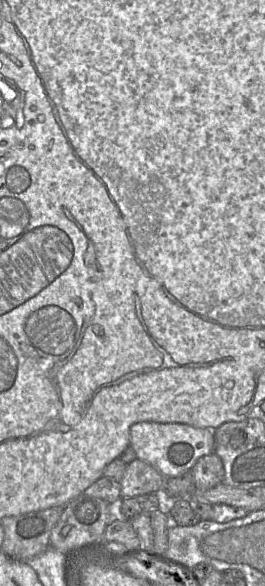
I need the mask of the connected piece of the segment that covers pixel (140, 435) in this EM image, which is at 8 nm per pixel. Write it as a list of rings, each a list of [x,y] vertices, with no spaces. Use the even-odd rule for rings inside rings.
[[[144,421],[131,426],[130,445],[138,459],[149,463],[166,478],[172,478],[191,471],[198,459],[214,453],[215,435],[213,430],[188,424]]]

